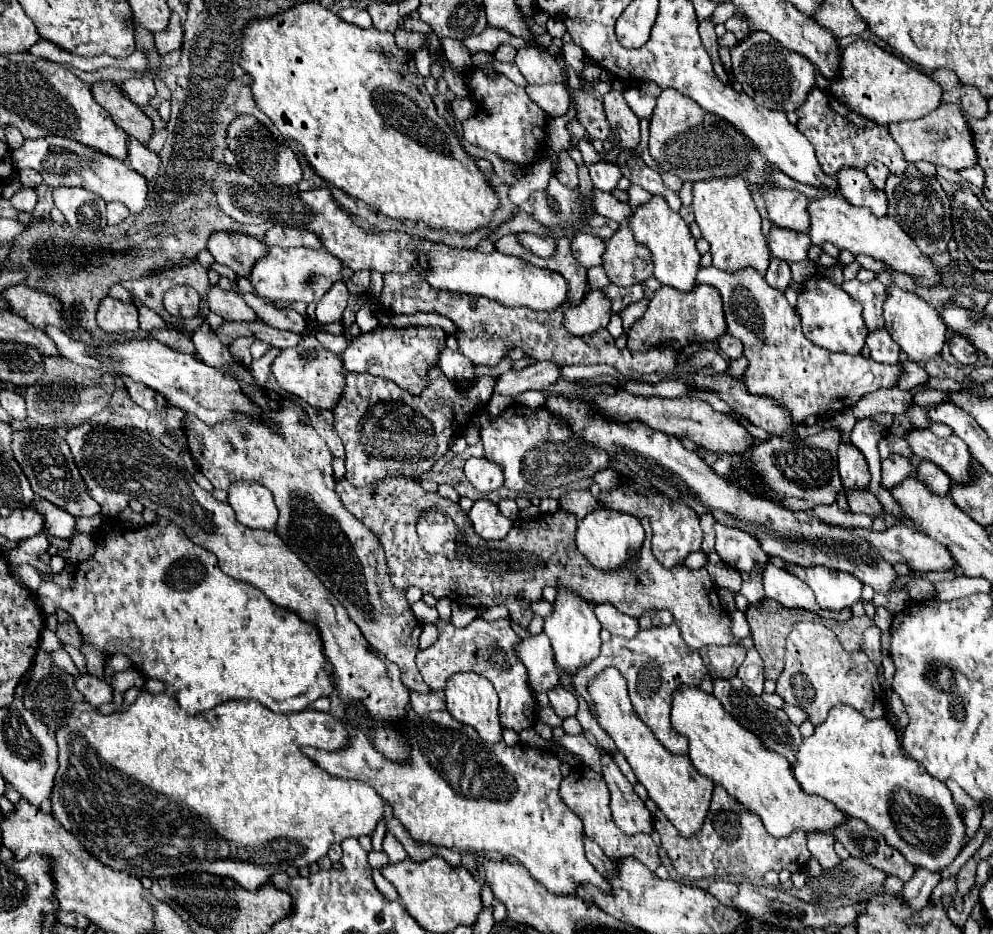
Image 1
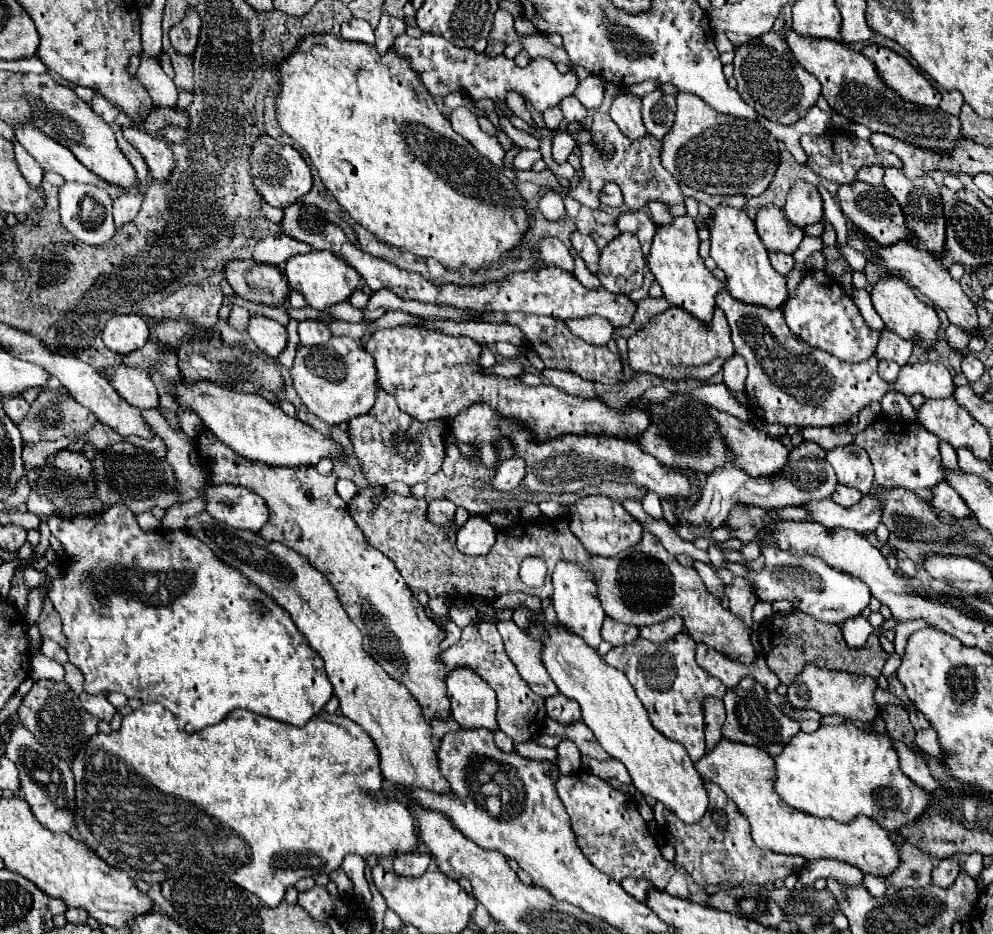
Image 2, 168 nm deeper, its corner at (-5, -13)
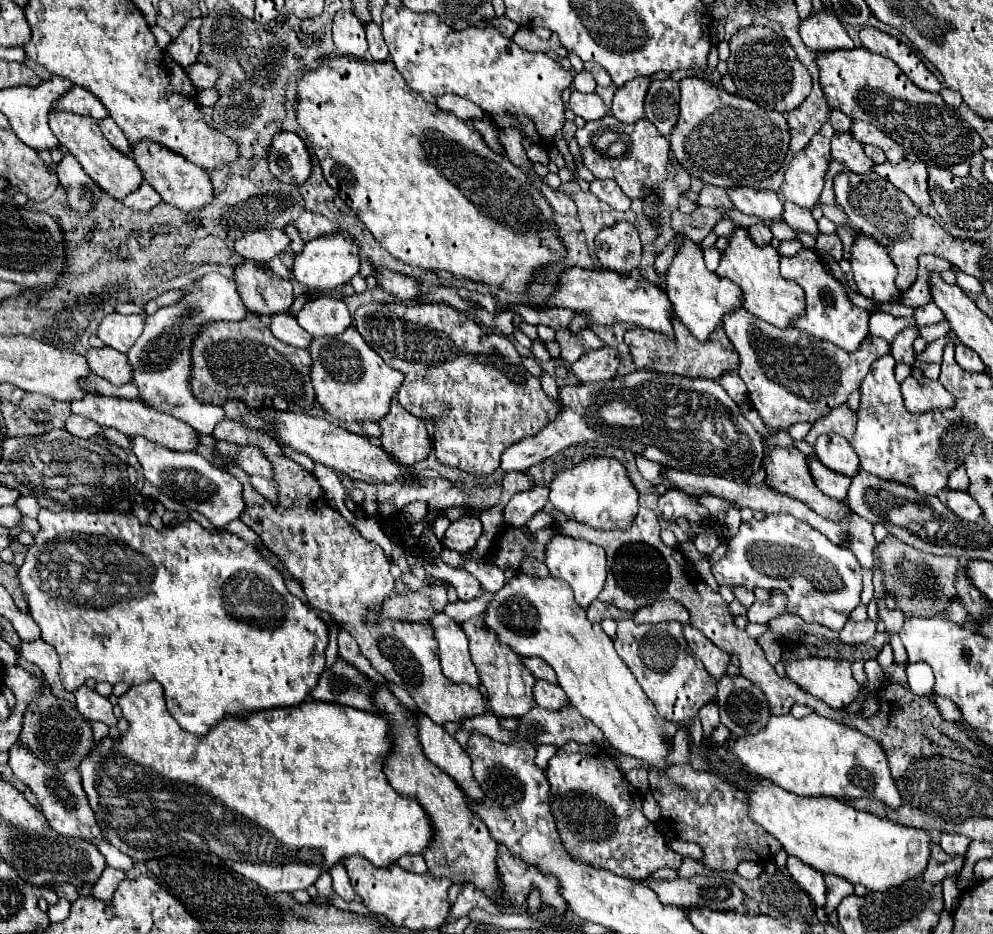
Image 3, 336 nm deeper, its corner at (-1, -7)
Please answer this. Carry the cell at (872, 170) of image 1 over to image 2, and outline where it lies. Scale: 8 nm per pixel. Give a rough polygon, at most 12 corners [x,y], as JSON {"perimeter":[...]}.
{"perimeter":[[880,166],[858,170],[856,178],[866,184],[880,186],[884,168]]}

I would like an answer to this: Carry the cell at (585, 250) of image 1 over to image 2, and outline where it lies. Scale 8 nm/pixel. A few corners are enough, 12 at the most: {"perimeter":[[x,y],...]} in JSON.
{"perimeter":[[574,230],[574,250],[594,274],[598,268],[598,248],[592,236]]}

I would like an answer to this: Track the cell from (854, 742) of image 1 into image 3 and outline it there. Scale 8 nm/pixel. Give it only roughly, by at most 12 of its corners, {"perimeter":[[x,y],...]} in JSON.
{"perimeter":[[818,714],[730,742],[796,796],[900,792],[884,748]]}

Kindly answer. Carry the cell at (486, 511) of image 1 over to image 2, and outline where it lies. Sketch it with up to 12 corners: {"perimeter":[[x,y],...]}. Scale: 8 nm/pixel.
{"perimeter":[[470,516],[456,534],[466,556],[488,554],[496,530],[482,516]]}

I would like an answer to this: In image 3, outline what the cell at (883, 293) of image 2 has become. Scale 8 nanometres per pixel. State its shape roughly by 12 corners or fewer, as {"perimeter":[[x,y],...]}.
{"perimeter":[[864,234],[852,246],[858,292],[876,304],[896,302],[896,266]]}

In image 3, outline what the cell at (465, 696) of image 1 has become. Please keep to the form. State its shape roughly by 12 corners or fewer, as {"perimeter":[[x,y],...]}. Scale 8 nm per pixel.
{"perimeter":[[430,618],[442,672],[450,682],[482,684],[460,624]]}

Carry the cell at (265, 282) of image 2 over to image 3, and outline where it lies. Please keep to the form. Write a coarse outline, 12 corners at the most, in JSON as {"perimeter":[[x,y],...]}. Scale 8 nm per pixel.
{"perimeter":[[244,260],[234,282],[256,314],[288,312],[292,282]]}

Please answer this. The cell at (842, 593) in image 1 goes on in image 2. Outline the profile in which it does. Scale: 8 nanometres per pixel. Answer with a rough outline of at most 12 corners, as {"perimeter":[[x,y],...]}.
{"perimeter":[[760,548],[744,578],[764,602],[790,600],[842,624],[870,604],[858,578],[818,556]]}

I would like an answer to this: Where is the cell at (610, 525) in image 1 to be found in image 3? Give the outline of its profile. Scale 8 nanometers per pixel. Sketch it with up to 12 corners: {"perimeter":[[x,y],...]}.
{"perimeter":[[600,456],[558,474],[550,502],[596,530],[626,530],[638,492]]}

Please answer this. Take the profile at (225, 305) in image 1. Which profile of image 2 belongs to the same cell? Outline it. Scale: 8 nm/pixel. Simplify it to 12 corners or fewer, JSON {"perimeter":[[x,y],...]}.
{"perimeter":[[252,316],[248,334],[272,358],[288,344],[286,326]]}

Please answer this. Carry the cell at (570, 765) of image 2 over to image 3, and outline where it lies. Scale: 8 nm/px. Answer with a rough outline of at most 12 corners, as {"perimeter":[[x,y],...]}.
{"perimeter":[[538,746],[536,764],[548,766],[548,760],[558,752],[556,746]]}

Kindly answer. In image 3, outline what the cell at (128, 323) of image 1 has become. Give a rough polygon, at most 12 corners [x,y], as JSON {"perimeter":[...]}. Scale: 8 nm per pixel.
{"perimeter":[[112,312],[100,322],[98,338],[118,352],[128,352],[142,334],[136,314]]}

